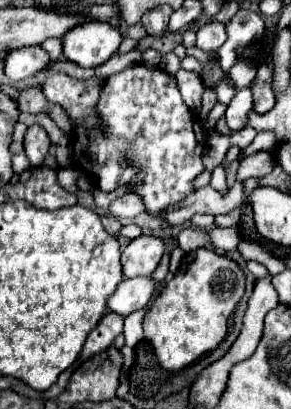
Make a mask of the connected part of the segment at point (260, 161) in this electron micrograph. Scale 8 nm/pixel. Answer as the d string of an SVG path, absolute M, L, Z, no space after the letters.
M260 151L260 153L254 153L254 155L246 157L244 161L240 161L236 181L242 183L242 181L246 181L250 177L264 177L268 173L266 171L266 161L274 161L268 151Z

